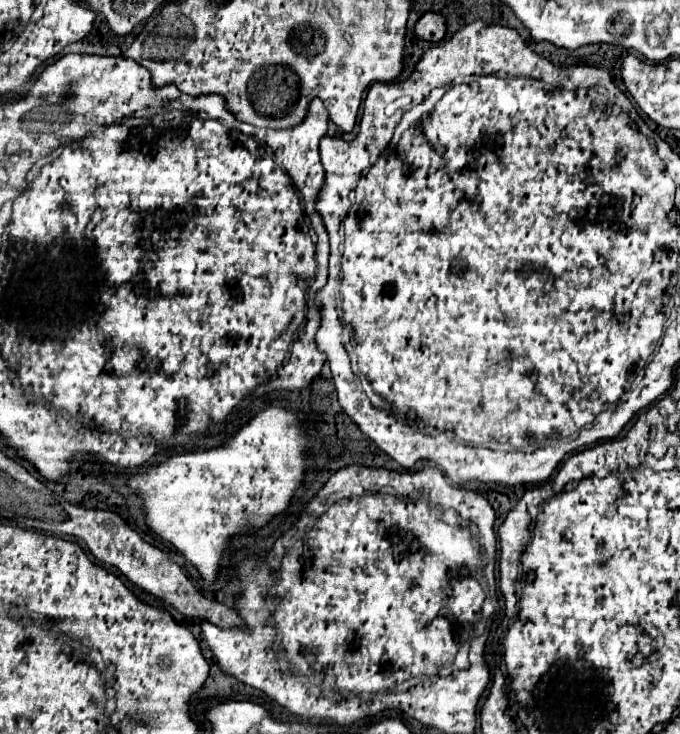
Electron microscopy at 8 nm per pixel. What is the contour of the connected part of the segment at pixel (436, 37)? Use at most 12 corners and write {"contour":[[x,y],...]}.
{"contour":[[424,14],[416,24],[416,36],[440,42],[446,36],[446,18]]}

